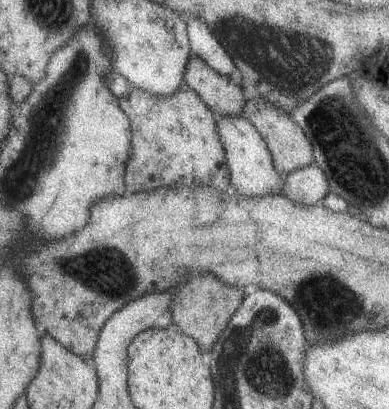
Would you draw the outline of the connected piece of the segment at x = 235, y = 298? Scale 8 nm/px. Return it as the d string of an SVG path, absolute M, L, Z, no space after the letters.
M201 274L201 276L189 276L172 292L170 311L174 320L173 323L178 326L178 330L181 333L195 340L203 354L207 354L219 334L223 332L231 315L237 310L239 304L241 304L246 290L221 284L211 274L207 274L207 276Z

